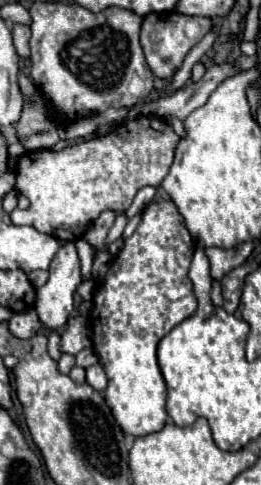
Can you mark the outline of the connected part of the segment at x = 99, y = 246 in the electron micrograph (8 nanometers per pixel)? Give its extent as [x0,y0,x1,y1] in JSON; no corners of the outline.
[83,210,117,252]

